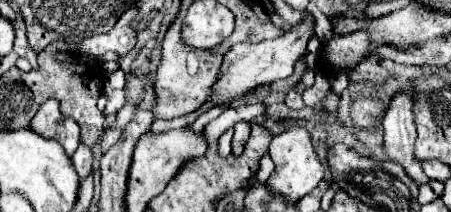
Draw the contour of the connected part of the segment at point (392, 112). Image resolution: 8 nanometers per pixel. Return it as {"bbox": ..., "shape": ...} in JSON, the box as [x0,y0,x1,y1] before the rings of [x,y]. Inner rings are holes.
{"bbox":[382,90,428,184],"shape":[[[406,90],[394,94],[392,108],[386,112],[382,126],[384,126],[384,146],[388,156],[400,162],[406,174],[416,180],[416,184],[428,182],[428,176],[424,176],[420,162],[412,156],[416,126],[412,116],[412,96]]]}

